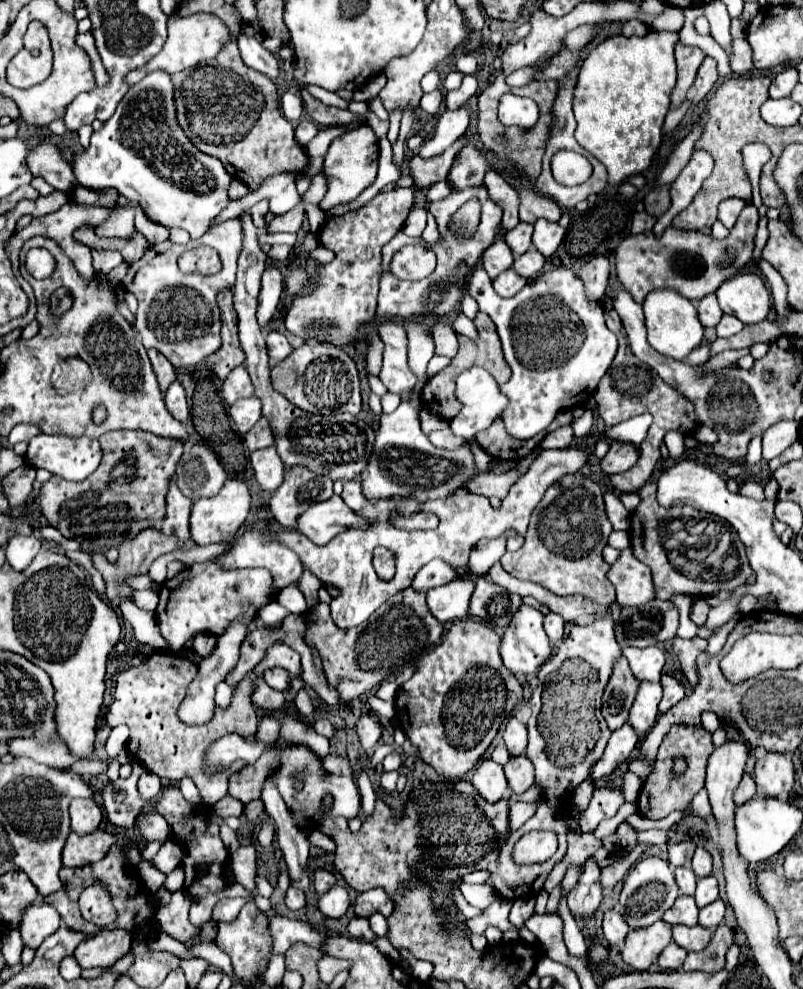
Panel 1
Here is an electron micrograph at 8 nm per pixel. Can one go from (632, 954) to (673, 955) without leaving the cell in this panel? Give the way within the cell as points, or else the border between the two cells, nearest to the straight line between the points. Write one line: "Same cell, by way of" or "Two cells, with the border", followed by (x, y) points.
Two cells, with the border (656, 966), (658, 958), (662, 953), (662, 950), (665, 950), (665, 947), (673, 939)

